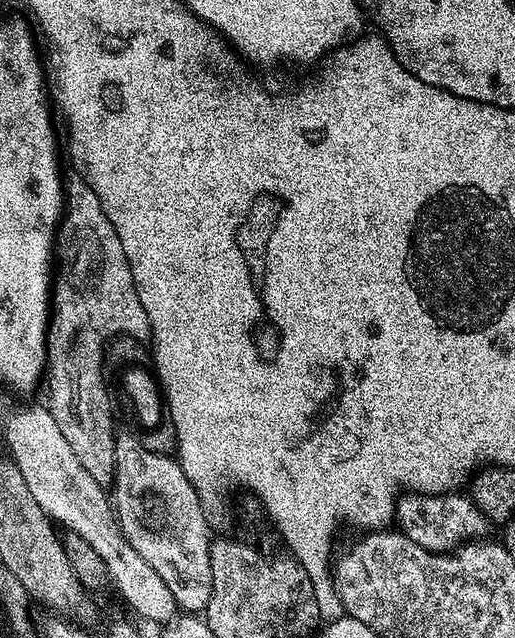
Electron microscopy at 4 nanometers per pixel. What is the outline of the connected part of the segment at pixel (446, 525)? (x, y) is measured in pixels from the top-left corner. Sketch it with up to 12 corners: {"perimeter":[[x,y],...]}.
{"perimeter":[[406,492],[398,530],[444,554],[491,521],[461,493]]}

